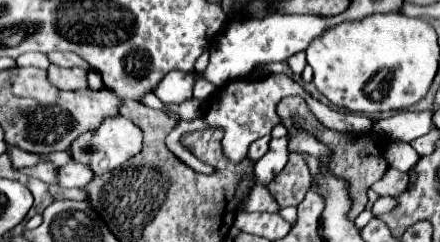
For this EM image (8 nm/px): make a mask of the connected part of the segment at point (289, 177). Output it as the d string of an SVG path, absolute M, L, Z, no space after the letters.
M287 165L271 183L269 189L281 207L297 205L309 187L307 165Z

